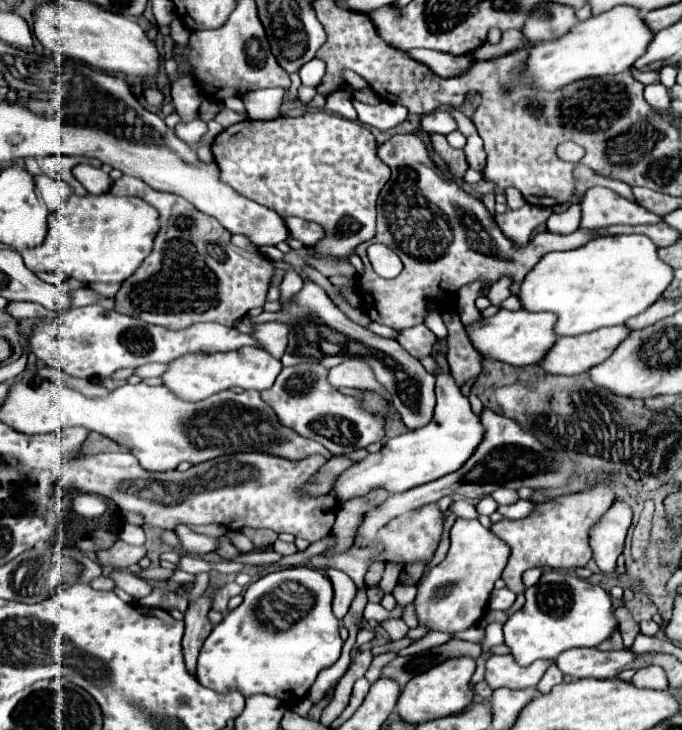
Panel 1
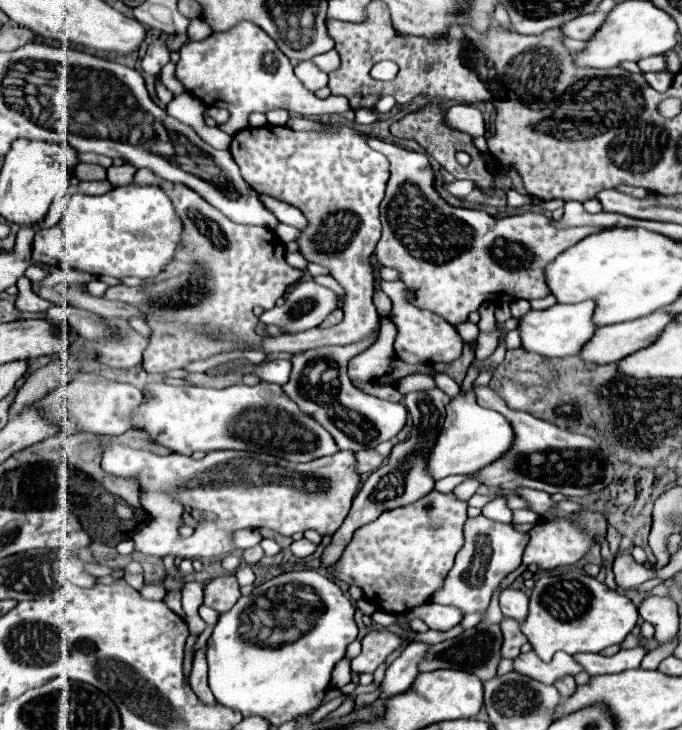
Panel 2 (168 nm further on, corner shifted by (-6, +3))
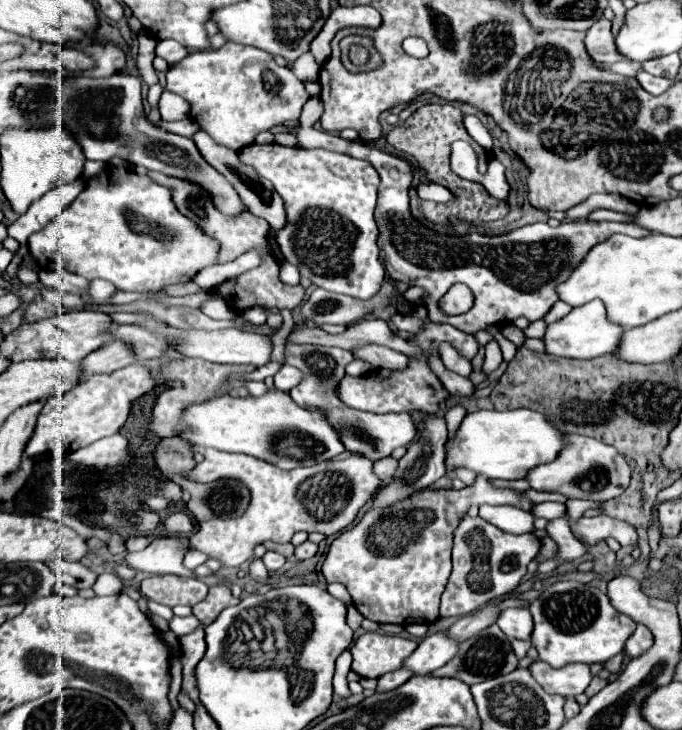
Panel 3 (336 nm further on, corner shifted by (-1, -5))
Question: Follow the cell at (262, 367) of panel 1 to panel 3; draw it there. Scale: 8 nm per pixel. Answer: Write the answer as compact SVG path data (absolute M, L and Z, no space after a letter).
M283 364L281 370L273 376L275 380L275 388L281 392L289 392L293 386L297 386L301 382L301 372L289 364Z

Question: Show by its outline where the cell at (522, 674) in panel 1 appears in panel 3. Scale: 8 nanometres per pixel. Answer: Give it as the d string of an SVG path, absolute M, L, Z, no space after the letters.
M537 660L529 666L529 672L545 688L545 692L561 696L577 696L585 692L591 682L591 672L587 664L567 664L555 670L549 664Z

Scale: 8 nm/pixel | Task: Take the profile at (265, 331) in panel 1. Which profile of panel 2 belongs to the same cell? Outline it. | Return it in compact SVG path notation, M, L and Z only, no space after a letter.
M314 280L296 282L286 294L284 306L262 312L262 324L278 324L288 334L320 326L340 306L340 296Z

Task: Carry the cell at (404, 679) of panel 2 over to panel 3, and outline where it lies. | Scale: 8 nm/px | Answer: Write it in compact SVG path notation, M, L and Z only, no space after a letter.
M443 632L431 634L419 642L417 650L403 662L403 668L411 670L413 674L429 674L447 664L447 660L451 660L455 652L457 642L453 638L445 636Z

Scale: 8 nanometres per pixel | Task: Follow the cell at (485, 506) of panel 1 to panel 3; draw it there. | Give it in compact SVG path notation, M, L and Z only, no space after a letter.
M543 502L543 504L535 504L535 508L531 510L533 518L545 518L545 520L553 520L565 514L565 504L557 504L557 502Z

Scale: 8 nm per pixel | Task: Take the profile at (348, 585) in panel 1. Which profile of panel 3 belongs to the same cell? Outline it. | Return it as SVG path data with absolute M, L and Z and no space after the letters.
M423 414L423 430L417 432L417 438L407 446L407 454L397 460L395 476L389 484L383 484L373 496L373 508L387 508L391 504L403 502L415 492L425 490L441 476L445 476L445 442L447 442L447 422L445 418Z

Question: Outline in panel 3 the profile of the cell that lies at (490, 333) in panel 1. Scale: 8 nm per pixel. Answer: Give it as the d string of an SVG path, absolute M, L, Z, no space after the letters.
M591 300L585 306L573 308L565 318L553 322L547 326L543 342L545 342L545 352L551 356L559 358L597 358L601 354L609 354L617 348L619 338L621 338L623 328L607 322L605 316L605 306L601 300Z

